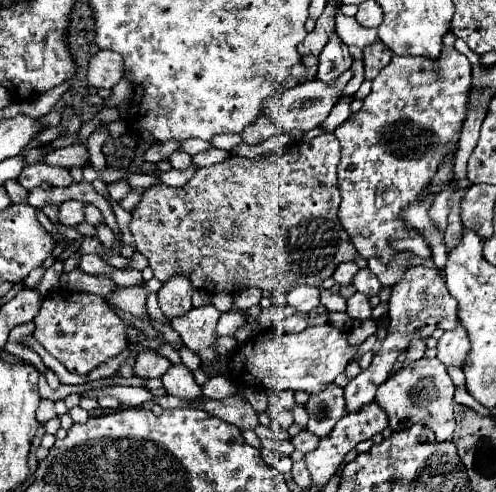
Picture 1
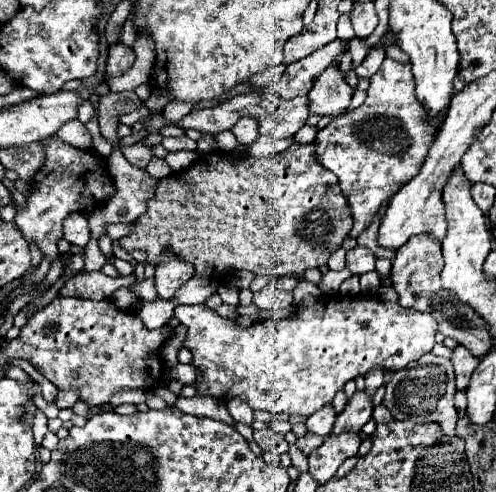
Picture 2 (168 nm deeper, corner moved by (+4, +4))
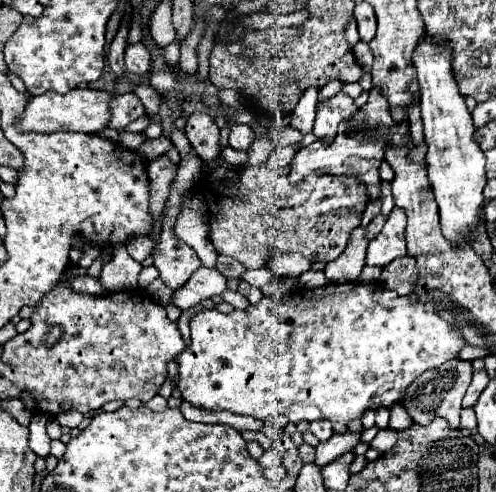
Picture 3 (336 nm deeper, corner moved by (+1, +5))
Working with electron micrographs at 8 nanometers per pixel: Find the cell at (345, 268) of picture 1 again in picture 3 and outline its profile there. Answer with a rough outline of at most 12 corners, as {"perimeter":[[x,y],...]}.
{"perimeter":[[364,227],[350,235],[346,251],[326,265],[330,283],[356,283],[366,265]]}

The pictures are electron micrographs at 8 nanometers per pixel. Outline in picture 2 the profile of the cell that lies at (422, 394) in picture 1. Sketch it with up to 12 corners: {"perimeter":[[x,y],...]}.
{"perimeter":[[453,366],[393,372],[383,406],[395,420],[437,422],[453,436]]}

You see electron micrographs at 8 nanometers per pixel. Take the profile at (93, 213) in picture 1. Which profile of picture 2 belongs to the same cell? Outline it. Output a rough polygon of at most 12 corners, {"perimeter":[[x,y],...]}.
{"perimeter":[[105,224],[105,234],[119,240],[129,234],[127,224]]}

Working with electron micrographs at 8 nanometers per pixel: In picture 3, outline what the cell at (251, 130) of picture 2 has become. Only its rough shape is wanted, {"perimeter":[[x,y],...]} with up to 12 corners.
{"perimeter":[[232,125],[232,149],[246,151],[254,141],[254,133],[248,125]]}

